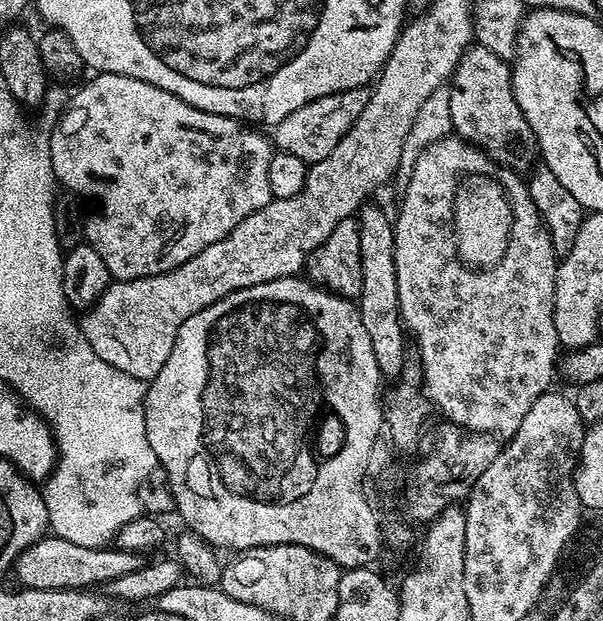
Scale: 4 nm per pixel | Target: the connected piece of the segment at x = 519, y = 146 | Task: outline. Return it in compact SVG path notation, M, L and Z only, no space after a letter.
M469 47L454 70L450 87L450 118L455 135L476 145L499 167L510 168L517 174L527 173L537 163L534 130L530 130L526 114L518 110L509 61L498 58L498 54L490 54L485 48Z

